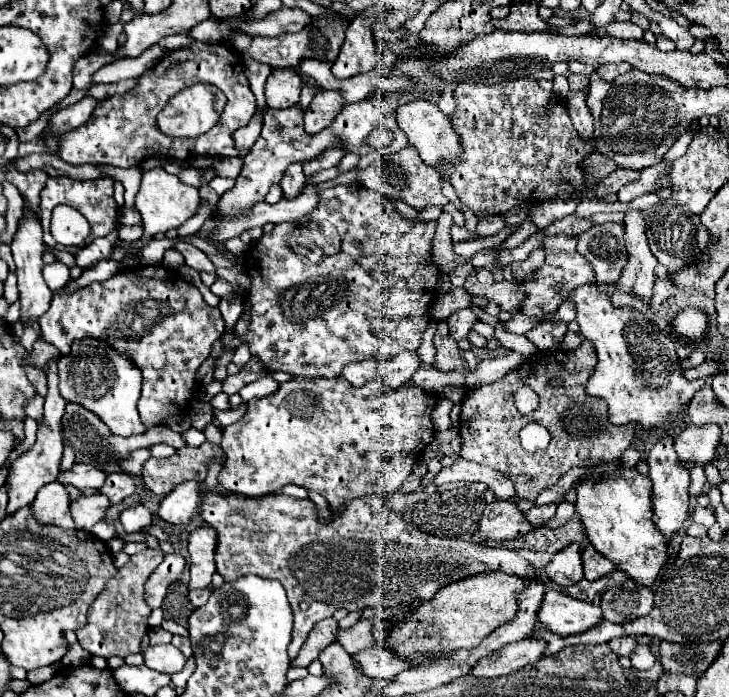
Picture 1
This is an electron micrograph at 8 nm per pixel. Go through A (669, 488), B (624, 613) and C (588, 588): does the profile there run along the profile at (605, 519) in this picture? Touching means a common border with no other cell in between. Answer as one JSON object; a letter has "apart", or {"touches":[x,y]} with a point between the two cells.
{"A":{"touches":[652,512]},"B":{"touches":[638,582]},"C":{"touches":[621,570]}}

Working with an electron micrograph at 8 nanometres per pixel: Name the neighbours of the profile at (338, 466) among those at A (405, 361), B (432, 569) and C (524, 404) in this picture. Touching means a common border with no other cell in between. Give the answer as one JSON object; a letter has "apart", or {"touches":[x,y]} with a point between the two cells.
{"A":{"touches":[389,387]},"B":{"touches":[357,498]},"C":"apart"}

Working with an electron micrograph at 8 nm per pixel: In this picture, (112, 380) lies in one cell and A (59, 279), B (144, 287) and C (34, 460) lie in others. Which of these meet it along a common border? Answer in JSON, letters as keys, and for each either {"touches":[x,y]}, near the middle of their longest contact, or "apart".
{"A":"apart","B":{"touches":[129,360]},"C":{"touches":[58,382]}}

